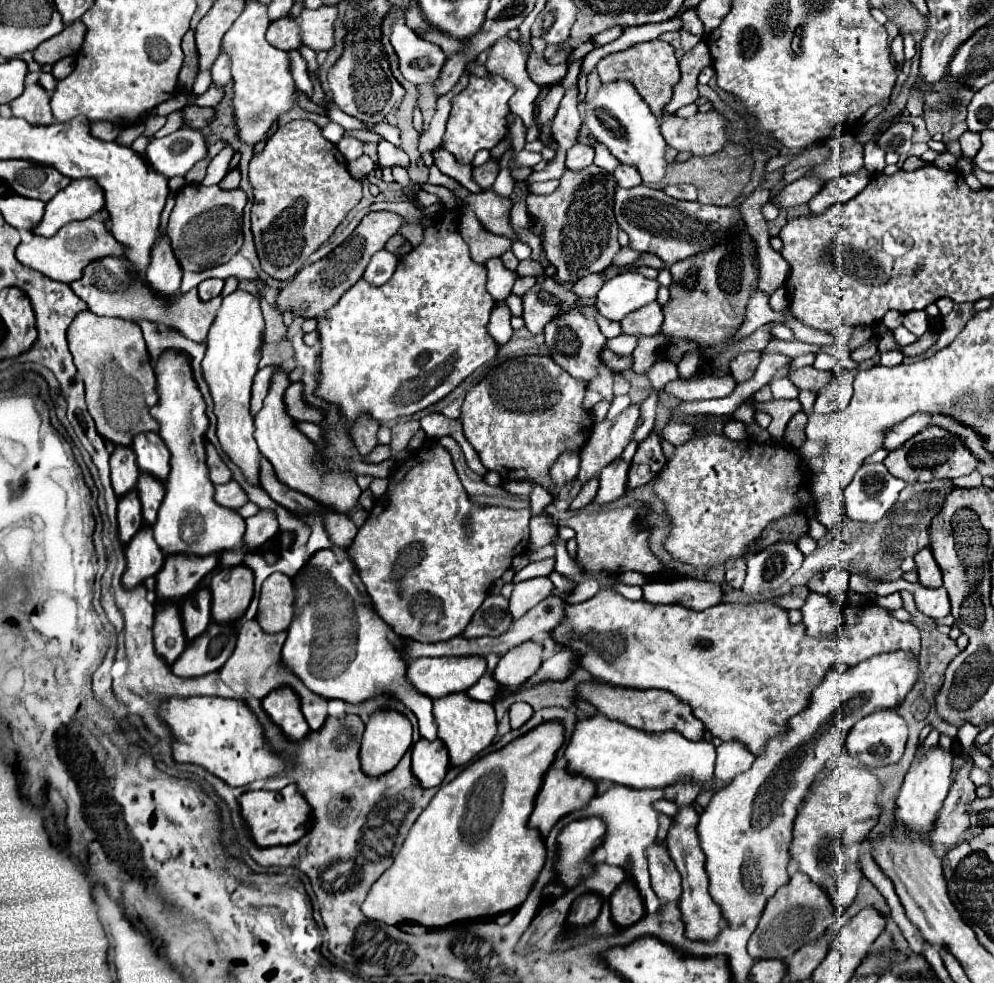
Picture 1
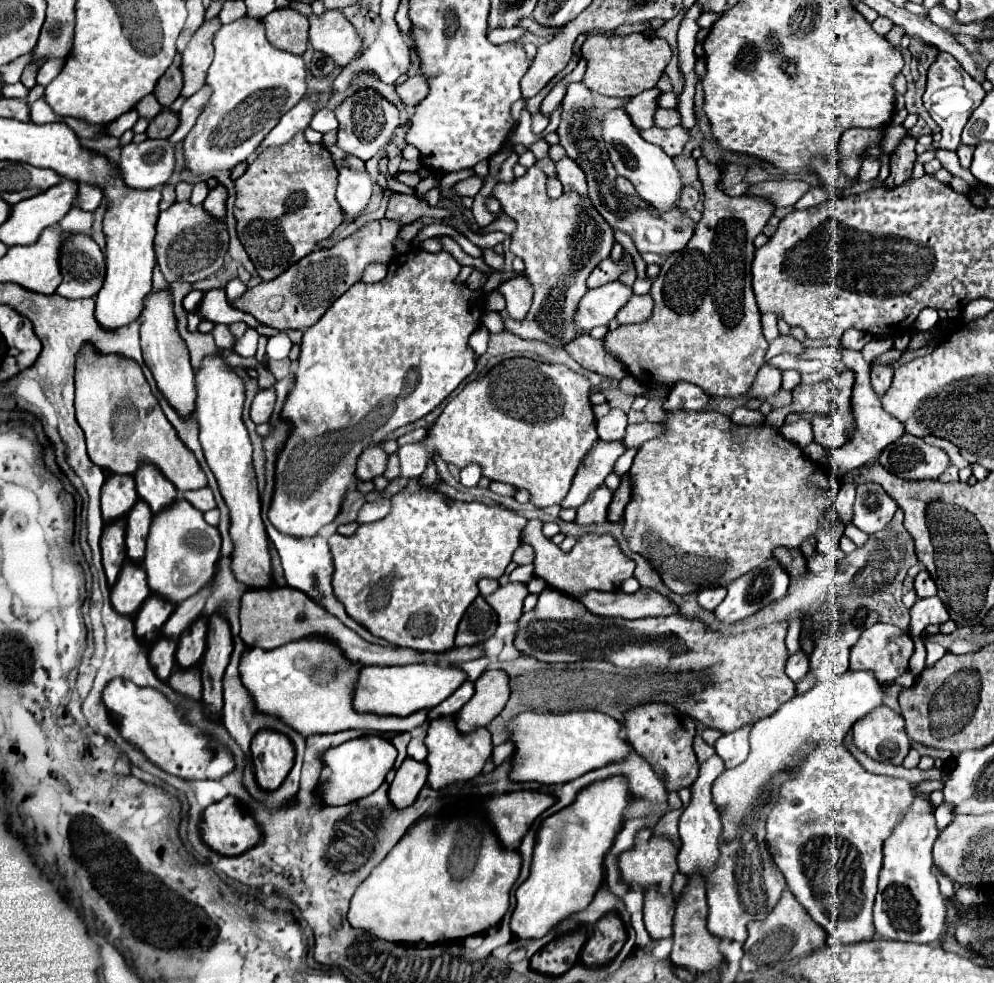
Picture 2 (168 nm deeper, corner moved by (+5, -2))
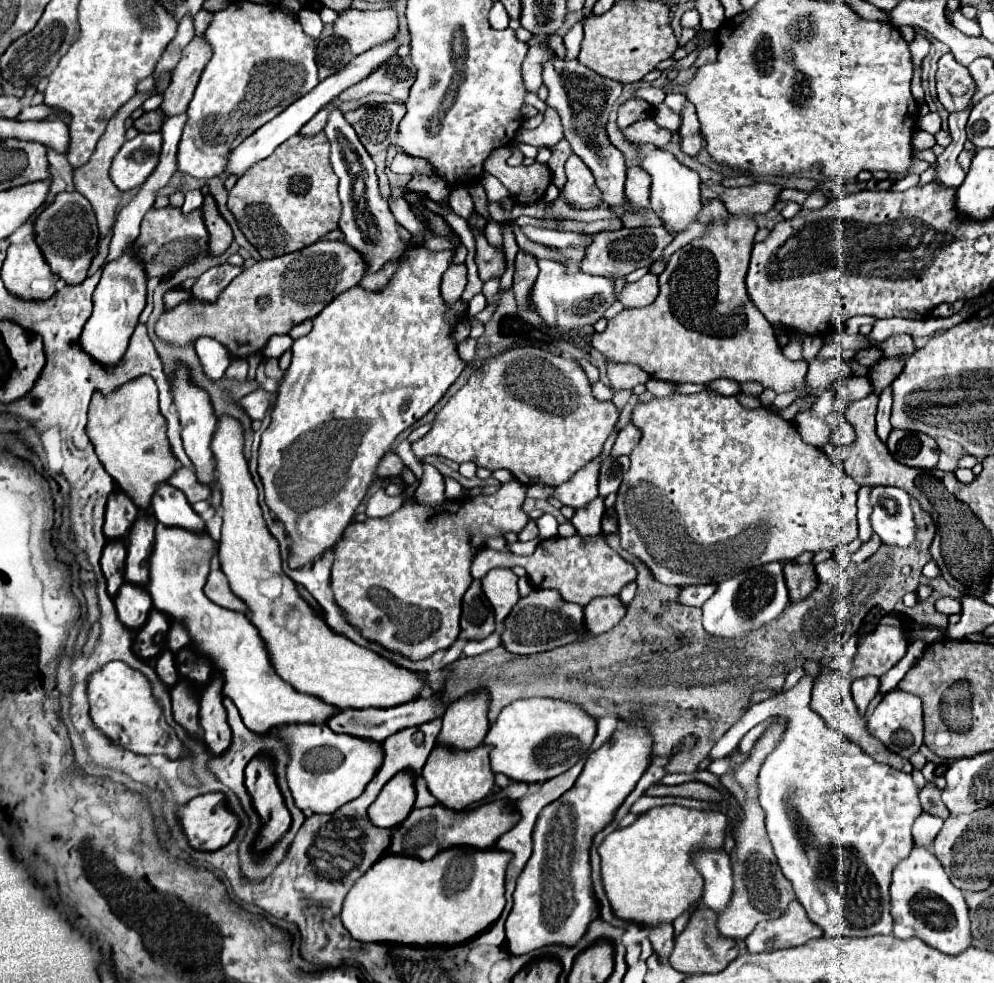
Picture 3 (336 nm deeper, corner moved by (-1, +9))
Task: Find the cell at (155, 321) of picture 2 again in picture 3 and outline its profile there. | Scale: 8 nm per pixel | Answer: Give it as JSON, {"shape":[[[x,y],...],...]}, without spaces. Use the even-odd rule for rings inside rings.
{"shape":[[[179,367],[177,369],[177,377],[173,381],[173,389],[171,389],[173,403],[177,407],[179,421],[181,421],[183,449],[185,449],[187,457],[193,463],[193,469],[195,469],[195,475],[197,475],[199,483],[203,483],[203,485],[213,489],[215,481],[217,481],[217,473],[215,473],[215,459],[213,459],[213,451],[211,451],[211,439],[213,439],[213,433],[217,429],[217,417],[213,413],[209,395],[203,389],[195,387],[187,377],[189,377],[189,371],[185,367]]]}

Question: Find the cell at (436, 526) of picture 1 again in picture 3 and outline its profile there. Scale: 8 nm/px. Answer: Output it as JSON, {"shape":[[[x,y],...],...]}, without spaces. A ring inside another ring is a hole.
{"shape":[[[511,479],[509,483],[501,485],[499,491],[495,491],[493,495],[479,495],[479,497],[473,497],[473,499],[463,499],[463,501],[447,500],[447,505],[443,507],[436,507],[436,510],[430,507],[425,507],[417,501],[409,501],[405,503],[399,511],[395,511],[391,517],[387,519],[367,519],[363,523],[351,523],[349,529],[345,531],[343,539],[339,541],[337,549],[335,549],[335,561],[333,561],[333,567],[331,567],[331,589],[333,589],[333,595],[335,595],[335,603],[339,605],[339,609],[343,609],[343,615],[345,619],[359,629],[359,633],[367,639],[367,641],[375,641],[379,645],[383,645],[385,649],[393,651],[393,653],[401,653],[403,657],[411,659],[411,661],[419,661],[419,659],[425,659],[425,657],[431,657],[435,651],[441,651],[441,649],[449,649],[453,645],[453,641],[457,639],[459,635],[459,615],[461,615],[461,597],[463,593],[469,589],[473,577],[469,573],[471,569],[471,561],[475,557],[475,553],[485,547],[485,537],[495,537],[495,535],[503,535],[507,531],[513,531],[513,533],[519,533],[525,523],[529,521],[529,517],[523,513],[521,505],[523,505],[523,499],[525,499],[525,485],[521,485],[517,479]]]}

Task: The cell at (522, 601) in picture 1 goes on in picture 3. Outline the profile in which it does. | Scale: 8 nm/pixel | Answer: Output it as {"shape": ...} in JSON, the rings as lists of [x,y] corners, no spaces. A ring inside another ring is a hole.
{"shape":[[[503,567],[491,569],[481,579],[481,589],[495,611],[496,629],[493,633],[499,633],[499,639],[501,639],[501,633],[505,629],[505,617],[509,615],[513,605],[519,601],[517,575],[511,569],[503,569]]]}

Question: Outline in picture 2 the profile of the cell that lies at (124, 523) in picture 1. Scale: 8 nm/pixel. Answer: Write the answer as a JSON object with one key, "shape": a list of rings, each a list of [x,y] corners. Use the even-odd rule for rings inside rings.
{"shape":[[[115,520],[107,524],[101,536],[101,552],[103,552],[103,568],[109,580],[109,586],[117,580],[121,566],[125,564],[125,520]]]}

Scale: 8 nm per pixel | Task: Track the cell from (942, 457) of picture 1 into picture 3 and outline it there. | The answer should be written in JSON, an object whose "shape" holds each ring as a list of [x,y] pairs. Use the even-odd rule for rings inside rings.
{"shape":[[[893,429],[887,439],[887,449],[895,457],[895,461],[907,467],[931,469],[937,465],[939,459],[937,443],[929,435],[913,431]]]}

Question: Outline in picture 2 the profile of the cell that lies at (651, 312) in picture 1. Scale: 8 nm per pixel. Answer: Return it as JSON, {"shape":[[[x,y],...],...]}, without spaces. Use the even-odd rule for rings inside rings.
{"shape":[[[633,296],[619,312],[617,312],[617,322],[619,324],[641,324],[649,320],[653,314],[653,298],[647,296]]]}

